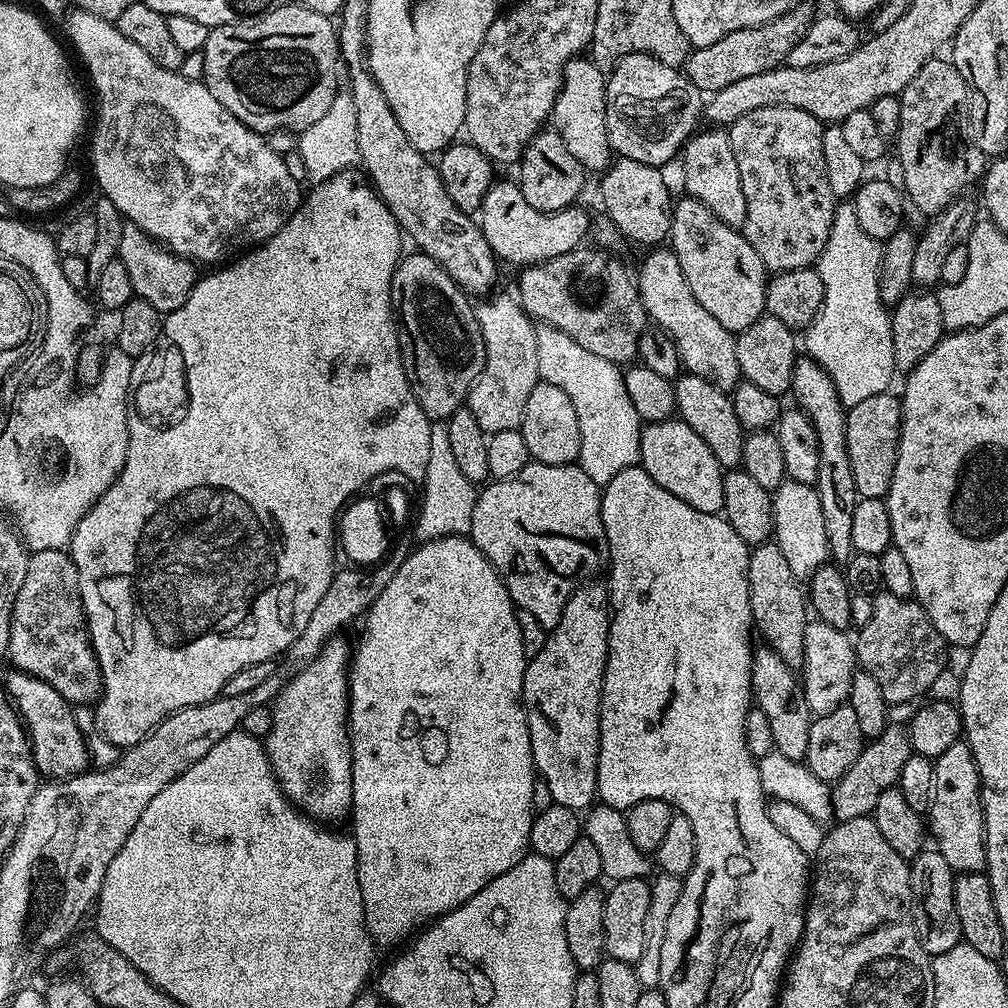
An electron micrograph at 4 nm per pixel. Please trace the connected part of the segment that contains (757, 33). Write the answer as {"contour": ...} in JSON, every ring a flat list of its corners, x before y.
{"contour":[[804,2,797,3,795,8,784,12,768,24,760,24,757,28,743,28,734,30,718,42,710,46,693,48,688,53,688,61,682,69,688,81,701,94,711,94,718,90,726,90,730,82,739,82,741,78,751,78,753,74,762,74,771,68,779,68,787,61,790,50,802,42,806,30,810,30,814,19,814,11]]}

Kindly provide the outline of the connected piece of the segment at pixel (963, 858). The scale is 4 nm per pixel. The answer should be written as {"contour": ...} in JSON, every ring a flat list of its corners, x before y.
{"contour":[[963,739,954,742,954,746,950,746,950,750,945,750,943,754,938,754,938,758,932,761,932,769,934,770,934,782,932,783,932,803,929,804,926,813,926,828,929,833,936,835,934,847,937,852,942,854,942,858,946,858,946,862,950,862,953,873,962,872,984,872,986,868,986,846,984,845,984,811,982,810,982,802,980,801,980,771,974,762,974,754,970,750,970,746]]}

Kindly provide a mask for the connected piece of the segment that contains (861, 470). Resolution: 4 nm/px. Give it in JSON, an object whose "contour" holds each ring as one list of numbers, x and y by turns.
{"contour":[[891,391,874,394,874,398,865,398,846,412,846,450,850,454,850,470,854,474,857,497,866,500,887,497,894,474,904,410,901,397,892,395]]}

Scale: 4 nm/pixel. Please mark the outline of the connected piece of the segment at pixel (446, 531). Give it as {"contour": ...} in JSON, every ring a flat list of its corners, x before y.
{"contour":[[433,423,430,430,430,462,422,481,424,501,420,504,420,525,416,528,417,541,437,540,439,536,468,536,472,531,472,515,478,495,477,485,462,474,458,461,450,450,447,423]]}

